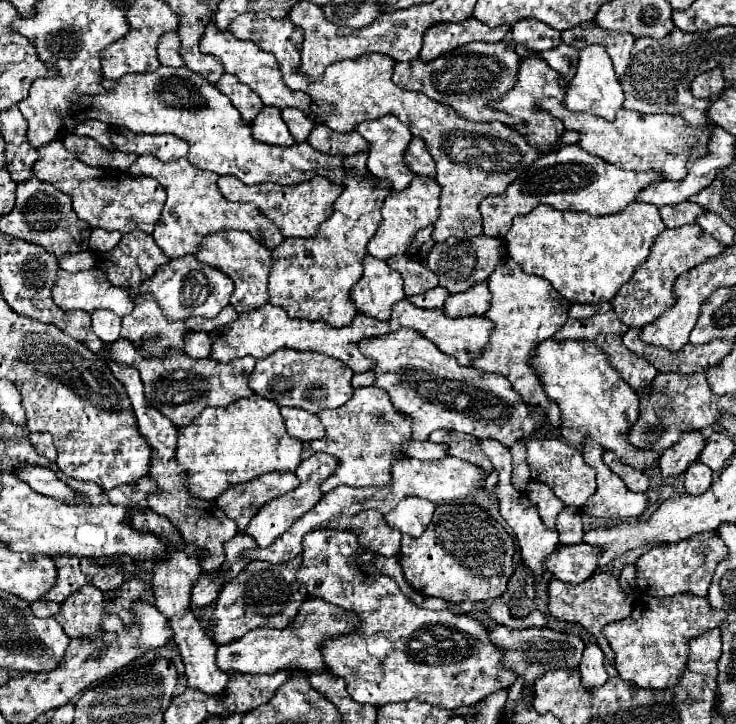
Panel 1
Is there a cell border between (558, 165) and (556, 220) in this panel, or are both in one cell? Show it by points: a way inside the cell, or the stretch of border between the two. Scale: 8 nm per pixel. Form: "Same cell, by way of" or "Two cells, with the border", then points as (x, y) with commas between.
Two cells, with the border (505, 238), (515, 217), (530, 213), (540, 204), (550, 205), (559, 211), (587, 212), (594, 216), (611, 215)

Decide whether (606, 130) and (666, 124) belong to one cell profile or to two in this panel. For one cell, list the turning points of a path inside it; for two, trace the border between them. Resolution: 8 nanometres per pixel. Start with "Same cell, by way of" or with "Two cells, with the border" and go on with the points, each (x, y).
Same cell, by way of (646, 149)

